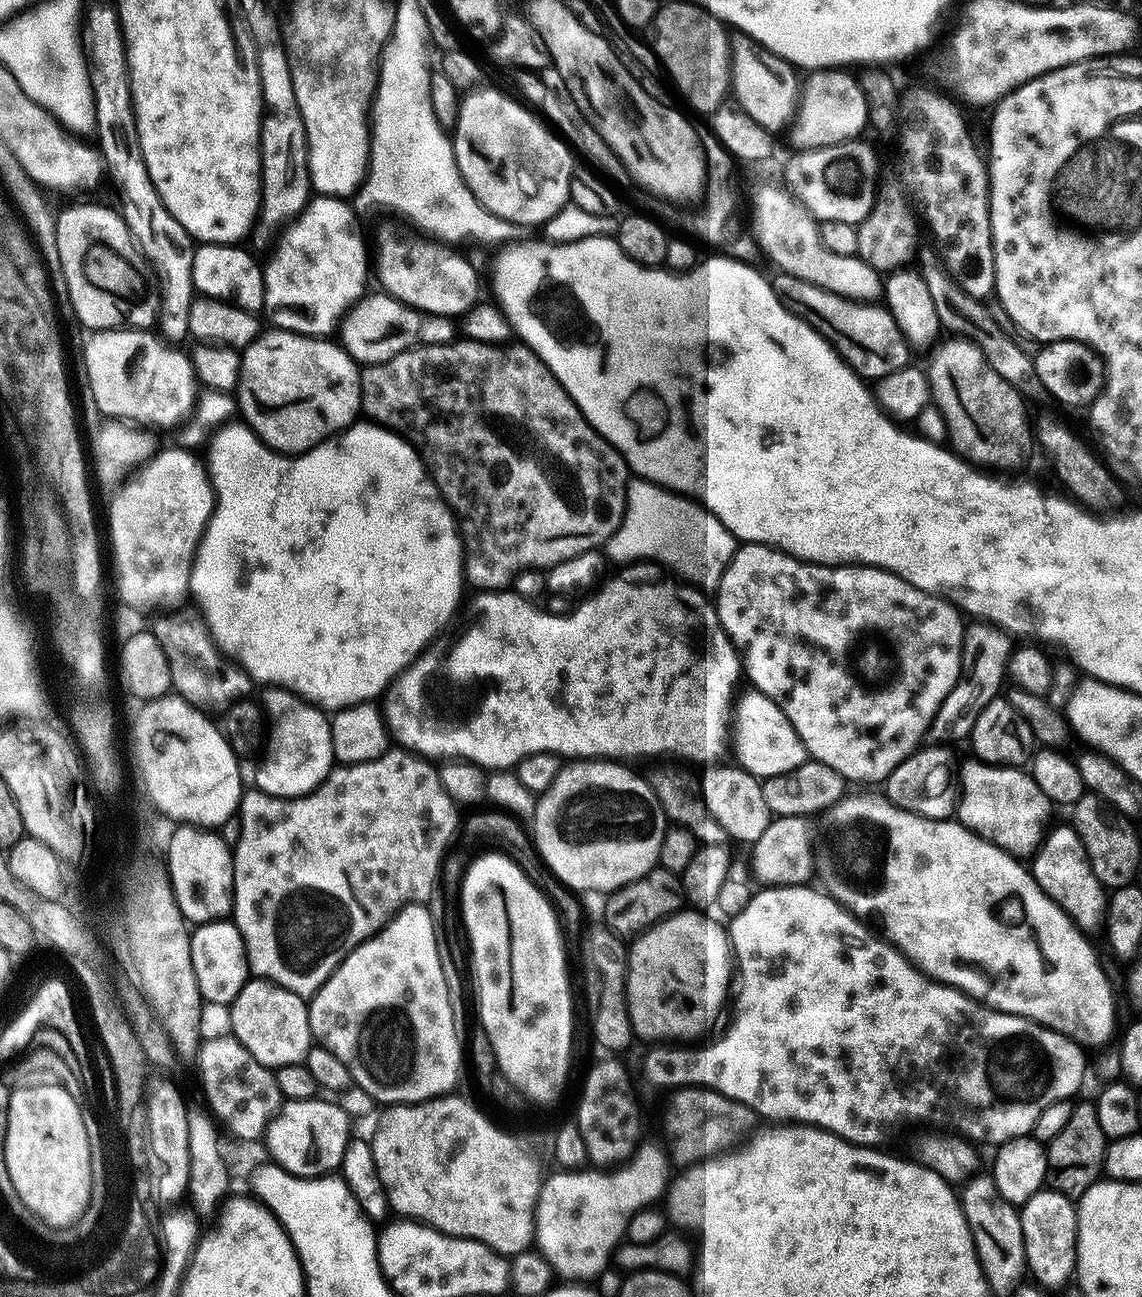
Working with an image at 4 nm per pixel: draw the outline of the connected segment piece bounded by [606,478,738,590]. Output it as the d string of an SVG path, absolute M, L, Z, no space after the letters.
M632 478L628 482L628 503L624 505L624 517L618 530L608 540L606 556L609 561L617 560L623 566L632 566L637 562L655 562L665 569L668 567L670 571L677 572L680 575L677 577L689 585L701 590L715 590L737 547L736 537L730 530L726 530L726 526L722 526L722 522L718 522L718 518L714 518L714 514L704 509L703 504L669 492L667 488L660 488L649 480Z

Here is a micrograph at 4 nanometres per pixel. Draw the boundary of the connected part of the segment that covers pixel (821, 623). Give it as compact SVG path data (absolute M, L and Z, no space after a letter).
M798 560L798 594L796 608L788 608L786 614L730 614L722 612L722 604L714 604L720 625L724 633L732 641L737 653L742 654L742 672L755 691L766 694L786 714L790 726L798 734L802 746L811 759L830 766L830 770L838 770L846 782L857 780L860 784L876 784L887 781L890 773L913 752L921 747L923 736L929 735L932 719L938 714L946 694L954 690L960 680L960 648L964 645L965 621L962 613L951 599L935 592L918 590L918 586L910 586L893 572L884 568L867 566L833 566L830 564L807 564Z

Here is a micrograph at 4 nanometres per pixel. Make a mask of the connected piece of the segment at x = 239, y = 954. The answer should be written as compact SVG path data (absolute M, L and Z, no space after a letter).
M231 919L215 920L209 924L198 924L190 932L190 966L194 966L194 978L198 982L201 1001L212 1004L231 1005L232 1000L242 990L242 986L248 983L250 973L248 959L244 950L241 934Z

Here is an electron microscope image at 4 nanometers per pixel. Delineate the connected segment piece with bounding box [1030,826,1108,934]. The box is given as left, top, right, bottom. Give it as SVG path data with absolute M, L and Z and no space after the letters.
M1071 826L1055 828L1045 835L1040 849L1031 857L1031 874L1040 889L1076 923L1081 932L1092 934L1106 920L1108 896L1104 883L1098 878L1098 874L1094 874L1086 846L1082 846L1082 838L1078 838L1076 829Z

